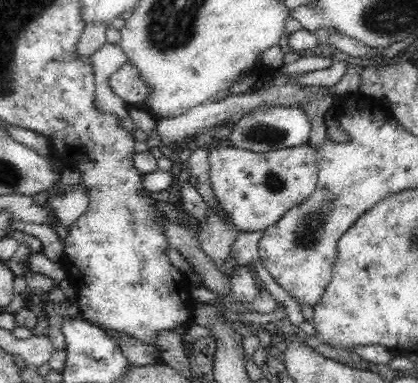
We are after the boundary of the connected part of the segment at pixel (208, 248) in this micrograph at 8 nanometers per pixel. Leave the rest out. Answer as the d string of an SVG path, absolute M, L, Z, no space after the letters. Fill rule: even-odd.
M221 209L218 217L211 211L208 211L208 217L207 224L200 224L201 231L197 234L199 247L212 260L212 264L218 270L222 270L229 261L231 247L237 238L238 230L223 215Z

